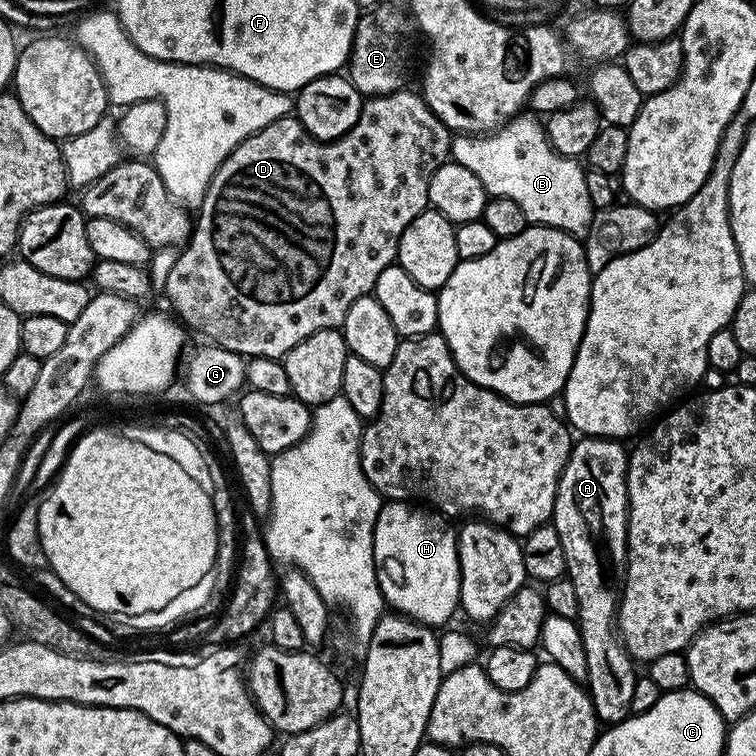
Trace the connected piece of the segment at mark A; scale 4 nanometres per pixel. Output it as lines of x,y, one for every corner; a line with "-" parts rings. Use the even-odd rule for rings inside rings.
585,436
577,439
568,455
564,472
560,475
551,523
562,538
562,550
566,550
566,576
574,582
578,594
578,614
582,646
586,646
588,697
601,725
621,724
628,719
634,702
634,682
637,665
624,649
618,635
616,614
620,611
620,594
628,570
628,454
629,449
619,440
607,440
604,436

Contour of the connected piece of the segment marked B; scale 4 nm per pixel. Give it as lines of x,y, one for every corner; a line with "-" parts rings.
530,114
513,117
507,124
501,125
491,134
458,134
453,137
450,156
453,163
466,166
474,173
489,192
489,195
508,197
518,203
531,225
562,229
576,239
588,236
593,224
596,209
590,202
585,180
585,167
573,157
558,154
547,140
547,131
543,123

